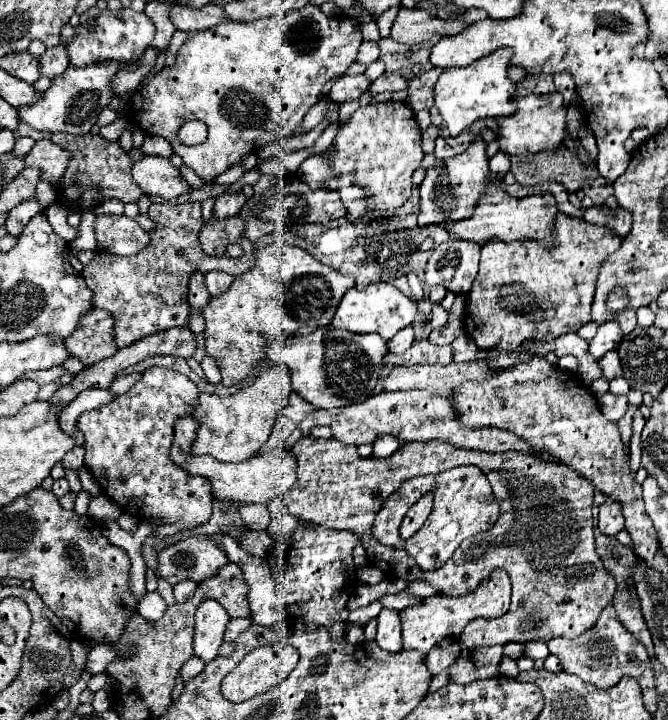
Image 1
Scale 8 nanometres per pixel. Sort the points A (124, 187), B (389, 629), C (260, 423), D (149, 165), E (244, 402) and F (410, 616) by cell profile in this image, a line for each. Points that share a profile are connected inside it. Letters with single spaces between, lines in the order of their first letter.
A
B
C E
D
F

